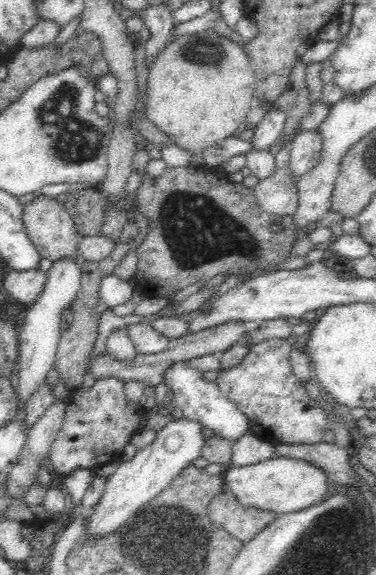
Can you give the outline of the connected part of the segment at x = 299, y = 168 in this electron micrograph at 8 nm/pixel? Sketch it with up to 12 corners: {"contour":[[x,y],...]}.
{"contour":[[303,131],[290,147],[290,169],[300,178],[323,155],[319,131]]}

